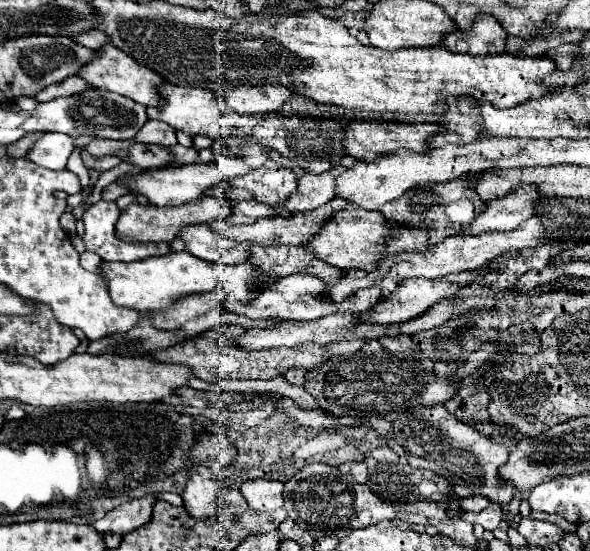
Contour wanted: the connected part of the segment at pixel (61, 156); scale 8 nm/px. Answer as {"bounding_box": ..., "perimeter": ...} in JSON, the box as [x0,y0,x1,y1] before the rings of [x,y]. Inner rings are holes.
{"bounding_box":[27,134,73,170],"perimeter":[[[43,134],[33,146],[31,150],[27,152],[27,158],[31,162],[35,162],[37,166],[43,166],[43,168],[49,168],[49,170],[65,170],[67,166],[67,158],[71,156],[73,152],[73,138],[67,136],[67,134]]]}

